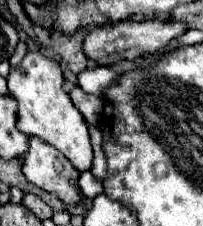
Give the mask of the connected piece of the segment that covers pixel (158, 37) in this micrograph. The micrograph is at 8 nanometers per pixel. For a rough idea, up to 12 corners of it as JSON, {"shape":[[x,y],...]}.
{"shape":[[177,20],[105,24],[83,50],[103,66],[157,54],[187,32]]}

